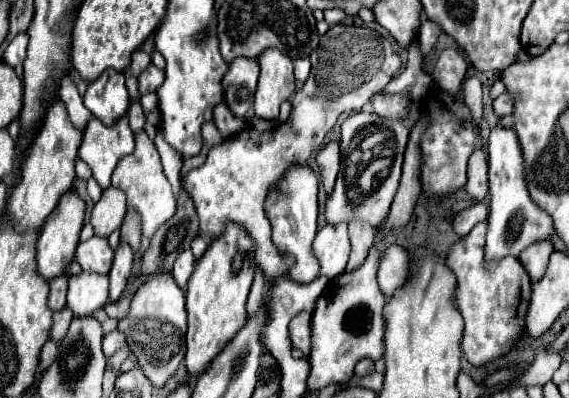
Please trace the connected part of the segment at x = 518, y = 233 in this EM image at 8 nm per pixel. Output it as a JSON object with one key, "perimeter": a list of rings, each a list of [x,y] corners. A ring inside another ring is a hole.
{"perimeter":[[[496,125],[488,137],[488,179],[490,179],[490,217],[486,235],[486,257],[498,261],[506,255],[520,255],[528,245],[550,239],[552,219],[530,197],[524,181],[524,161],[514,129]]]}

